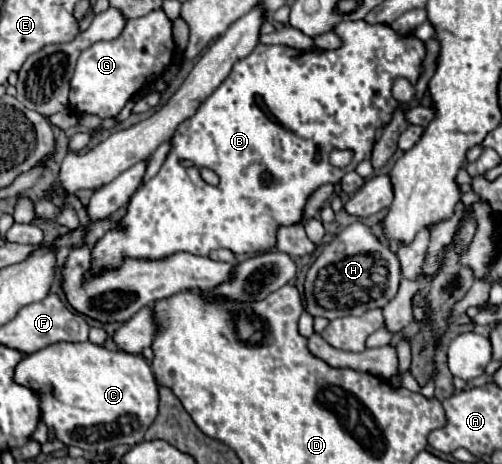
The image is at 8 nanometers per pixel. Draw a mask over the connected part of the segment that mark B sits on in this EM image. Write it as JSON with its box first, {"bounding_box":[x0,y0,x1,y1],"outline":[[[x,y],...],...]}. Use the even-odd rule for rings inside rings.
{"bounding_box":[89,20,425,274],"outline":[[[345,20],[339,22],[337,26],[333,26],[333,32],[341,38],[341,46],[335,50],[297,50],[297,48],[289,48],[289,46],[265,46],[265,44],[257,44],[255,50],[237,60],[229,72],[229,76],[219,84],[219,88],[197,108],[197,112],[183,120],[177,130],[173,132],[169,144],[171,150],[161,166],[161,170],[157,172],[155,178],[151,178],[149,182],[145,182],[141,188],[137,188],[137,192],[131,196],[129,204],[127,204],[127,212],[125,216],[117,222],[117,228],[105,232],[105,236],[101,236],[93,250],[91,250],[91,270],[89,274],[99,274],[105,270],[115,270],[123,264],[125,258],[137,258],[137,260],[161,260],[167,258],[175,252],[191,252],[191,254],[199,254],[199,256],[207,256],[211,250],[217,248],[229,248],[235,254],[261,254],[261,252],[269,252],[275,248],[277,242],[277,228],[281,226],[291,226],[301,222],[303,216],[303,208],[307,198],[323,184],[337,184],[347,172],[355,170],[357,164],[361,160],[369,160],[371,158],[371,150],[375,144],[375,132],[377,128],[383,128],[391,122],[395,108],[399,106],[399,102],[393,98],[391,88],[393,82],[397,78],[407,78],[411,84],[417,84],[417,78],[423,70],[423,58],[425,58],[425,44],[415,36],[415,32],[409,32],[407,36],[397,34],[389,24],[369,24],[365,20]],[[331,150],[353,150],[355,156],[351,160],[349,166],[345,168],[335,168],[329,162],[329,154]],[[181,160],[189,160],[191,166],[185,168],[179,162]],[[201,168],[209,168],[219,176],[219,184],[217,186],[209,186],[203,178],[201,178]]]}

